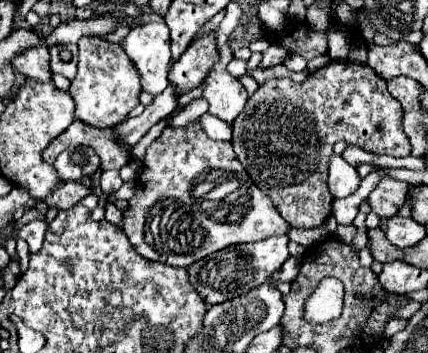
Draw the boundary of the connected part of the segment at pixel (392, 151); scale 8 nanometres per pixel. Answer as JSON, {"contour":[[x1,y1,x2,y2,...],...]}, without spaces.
{"contour":[[329,63,323,69,309,73,307,81,295,83,291,79,267,79,259,89,249,95,245,109,233,121,233,149,239,163,247,169,253,183,271,197,279,215,299,229,321,227,331,215,333,197,327,189,327,167,333,155,333,143,343,139,349,145,363,147,375,155,407,157,411,145,407,145,407,135,401,127,401,107,391,99,387,83,371,71,367,65,359,63]]}

